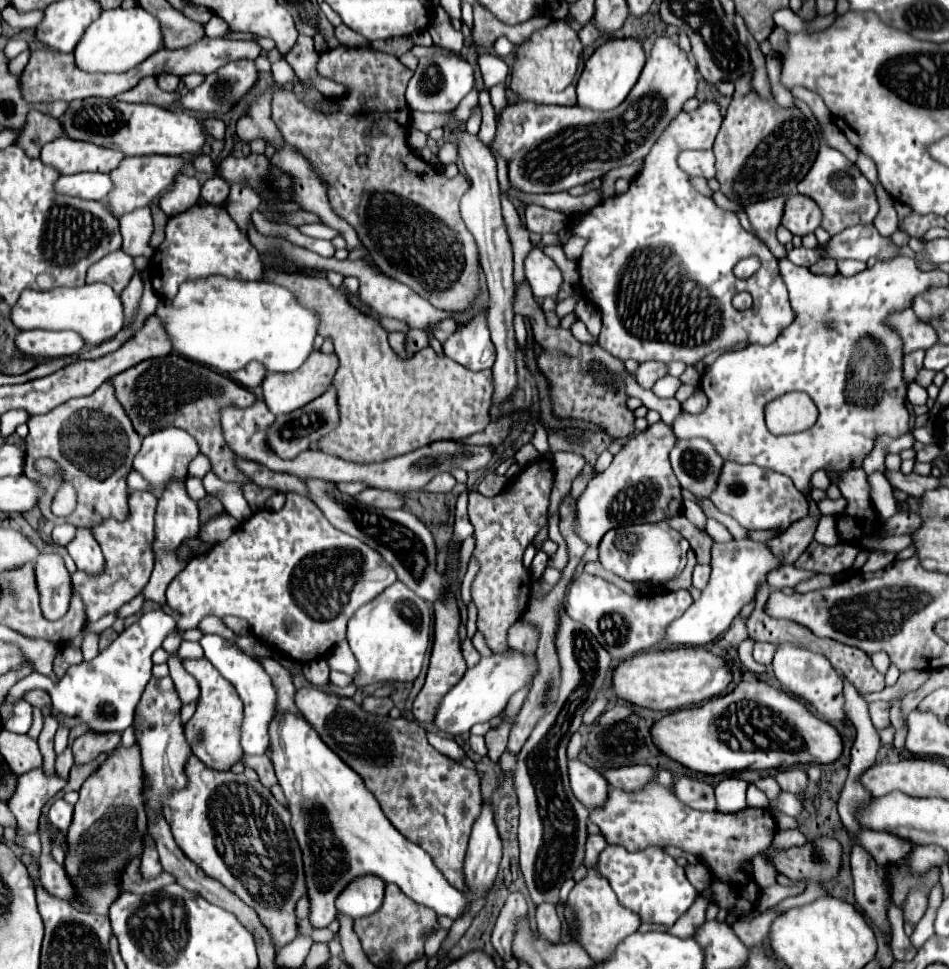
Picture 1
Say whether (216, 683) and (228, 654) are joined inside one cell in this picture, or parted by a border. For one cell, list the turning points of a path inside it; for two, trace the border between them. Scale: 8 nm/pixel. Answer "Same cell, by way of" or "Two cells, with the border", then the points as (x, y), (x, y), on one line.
Two cells, with the border (204, 656), (225, 676), (225, 679), (228, 679), (235, 686), (241, 701), (244, 703), (244, 717), (240, 728), (240, 742), (244, 754)

